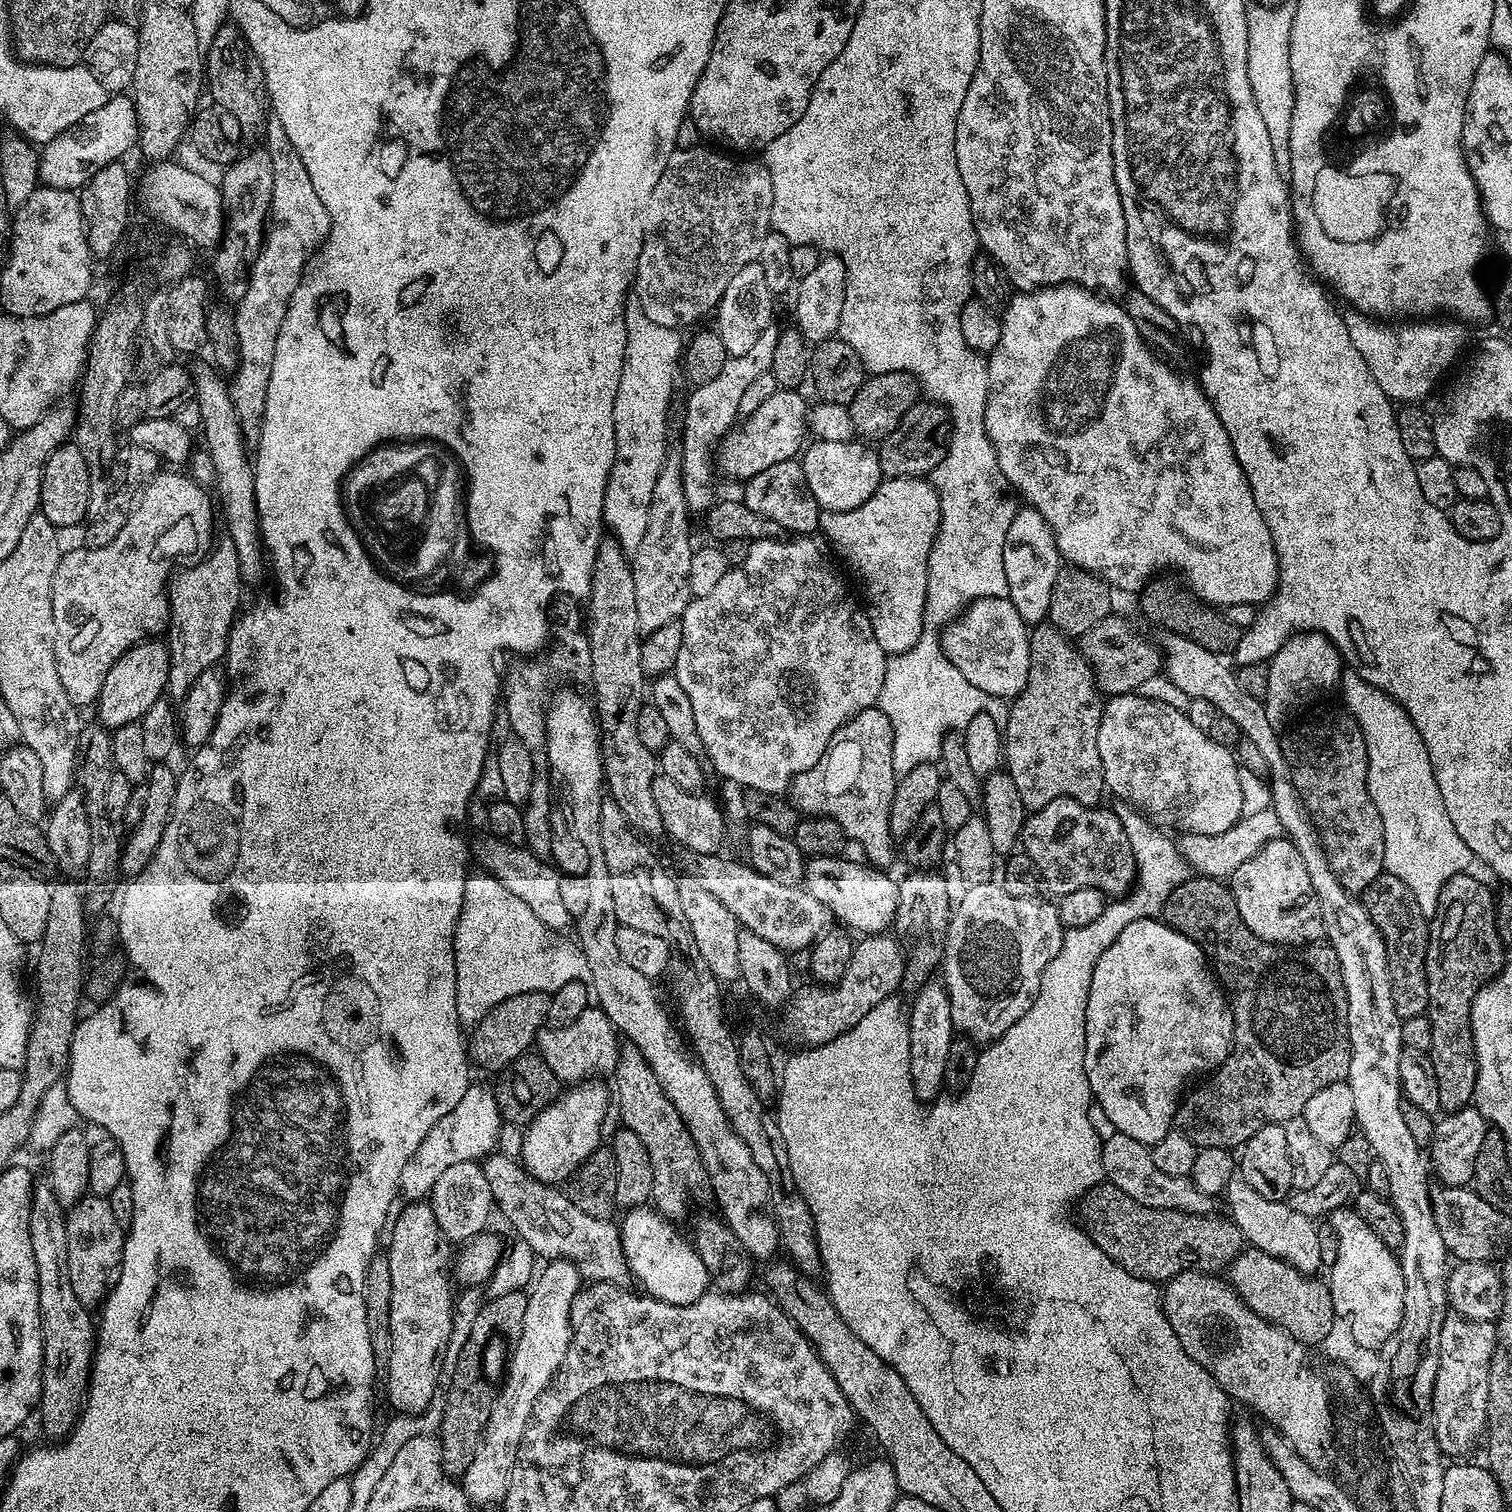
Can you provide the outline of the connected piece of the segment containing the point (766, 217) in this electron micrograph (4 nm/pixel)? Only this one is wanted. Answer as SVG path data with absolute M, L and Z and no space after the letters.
M704 147L677 150L666 162L666 170L662 178L658 178L654 194L650 194L650 206L644 215L642 254L638 254L634 277L634 300L642 314L646 314L650 322L658 322L658 326L677 330L684 330L687 324L715 309L726 286L730 286L730 278L734 278L742 266L759 261L762 238L766 238L772 228L774 194L764 163L756 158L737 158L715 147Z

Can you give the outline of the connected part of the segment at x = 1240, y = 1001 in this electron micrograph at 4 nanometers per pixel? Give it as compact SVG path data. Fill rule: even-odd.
M1199 874L1183 880L1182 883L1172 891L1170 898L1166 898L1162 919L1164 923L1169 924L1171 928L1178 930L1182 934L1186 934L1186 938L1190 938L1194 943L1203 948L1204 955L1217 981L1222 985L1232 1009L1231 1052L1229 1052L1228 1056L1225 1058L1224 1063L1221 1064L1215 1072L1211 1073L1210 1078L1203 1081L1205 1084L1202 1085L1197 1092L1189 1091L1187 1095L1181 1099L1176 1110L1175 1127L1182 1135L1185 1135L1197 1149L1201 1150L1203 1148L1212 1147L1229 1150L1239 1149L1251 1136L1258 1134L1258 1130L1262 1130L1262 1126L1266 1126L1267 1124L1284 1124L1289 1120L1297 1119L1297 1117L1303 1113L1306 1102L1310 1102L1310 1098L1314 1098L1314 1094L1318 1094L1318 1090L1322 1090L1331 1084L1341 1083L1341 1081L1347 1077L1348 1071L1350 1070L1348 999L1346 998L1344 983L1342 982L1340 963L1332 947L1324 942L1317 942L1311 946L1281 946L1279 944L1271 944L1262 938L1258 938L1258 934L1254 934L1246 926L1246 922L1242 922L1242 918L1238 914L1238 906L1232 897L1231 887L1229 887L1227 883L1221 882L1219 879L1209 878Z

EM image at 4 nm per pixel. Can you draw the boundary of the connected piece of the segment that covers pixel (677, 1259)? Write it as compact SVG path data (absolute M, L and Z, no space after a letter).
M633 1209L623 1213L624 1224L619 1225L624 1243L624 1258L629 1269L640 1275L640 1284L653 1300L667 1304L693 1304L709 1291L708 1271L695 1247L680 1236L672 1236L673 1221L664 1219L655 1210Z

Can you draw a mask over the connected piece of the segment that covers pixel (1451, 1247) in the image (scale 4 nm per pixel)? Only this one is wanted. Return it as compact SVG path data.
M1434 1182L1429 1185L1428 1197L1431 1200L1435 1225L1438 1226L1449 1255L1457 1261L1487 1261L1492 1250L1492 1239L1499 1232L1500 1226L1505 1224L1505 1217L1471 1187L1446 1187L1443 1183Z

